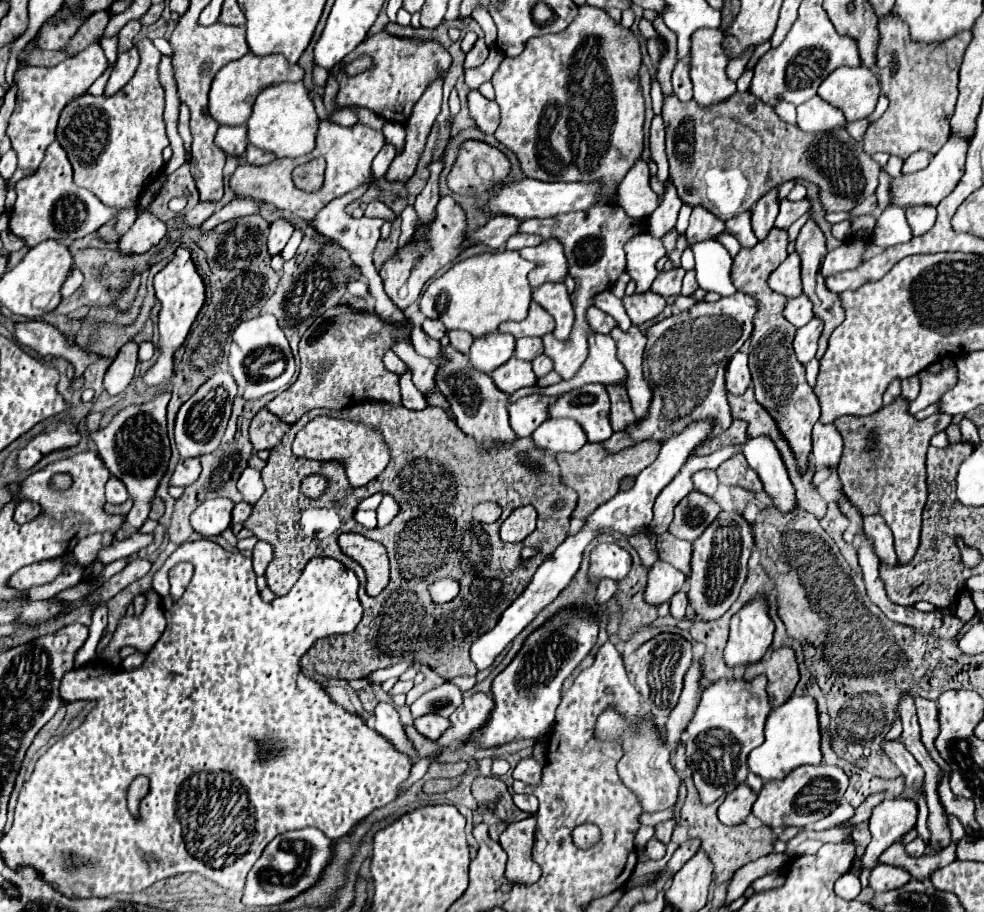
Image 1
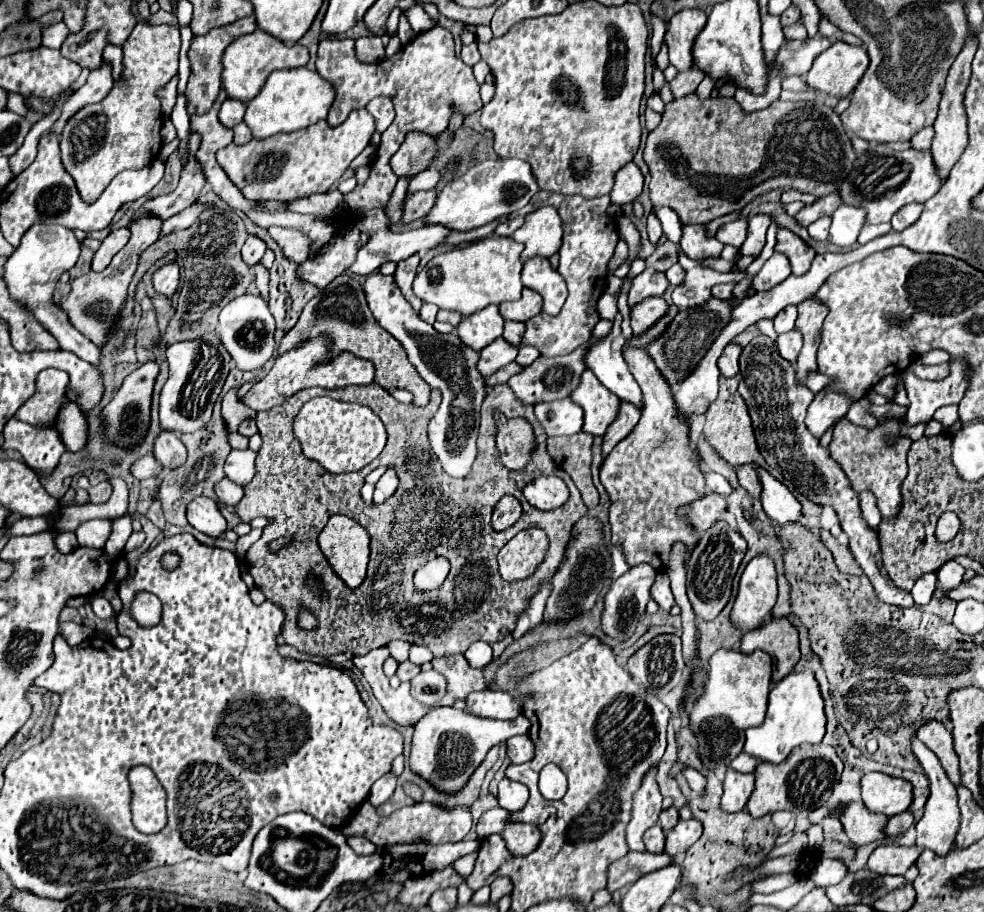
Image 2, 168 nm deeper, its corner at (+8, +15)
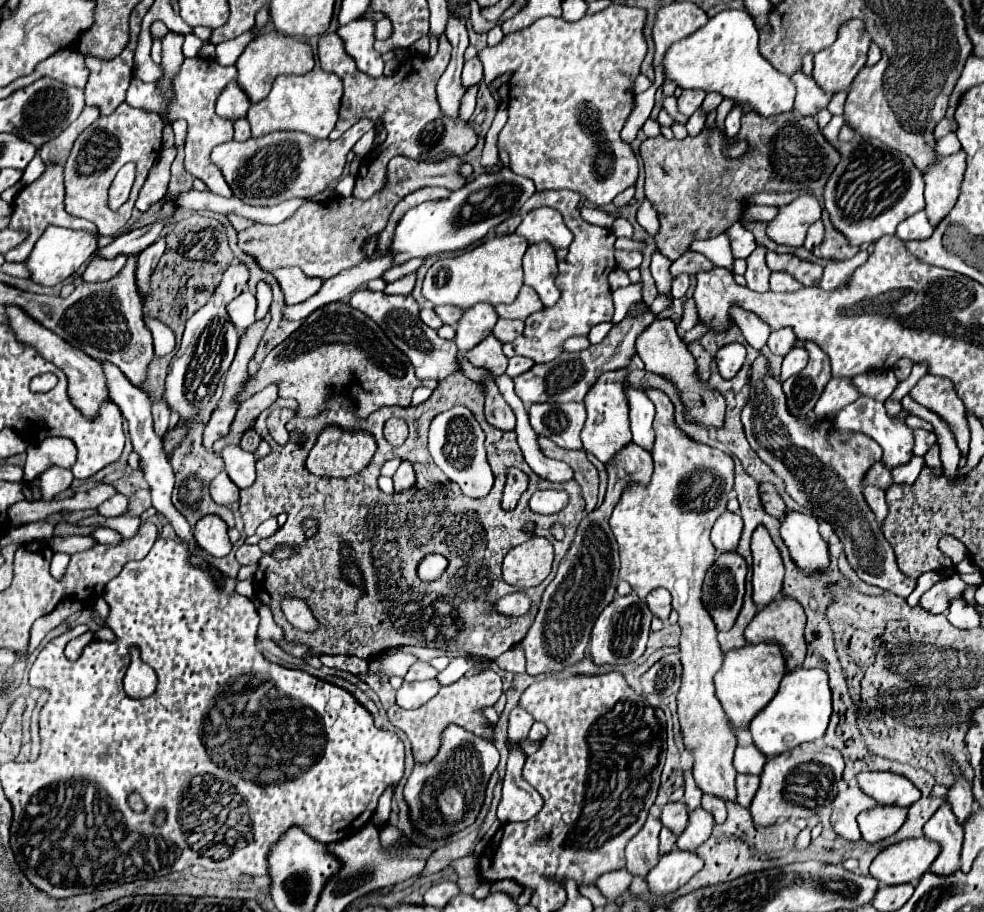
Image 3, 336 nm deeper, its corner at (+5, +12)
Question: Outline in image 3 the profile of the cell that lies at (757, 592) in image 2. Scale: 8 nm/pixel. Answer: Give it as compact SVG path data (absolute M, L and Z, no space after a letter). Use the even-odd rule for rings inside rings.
M757 528L751 538L753 552L753 602L761 610L771 604L783 590L783 562L781 554L775 548L769 532L765 528Z

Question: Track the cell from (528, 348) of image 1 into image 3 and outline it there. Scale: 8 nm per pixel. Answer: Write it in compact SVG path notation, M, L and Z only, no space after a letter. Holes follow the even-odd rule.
M499 318L499 322L495 324L495 338L499 338L501 342L513 342L515 336L519 336L523 332L523 322L519 320L505 320L505 318Z

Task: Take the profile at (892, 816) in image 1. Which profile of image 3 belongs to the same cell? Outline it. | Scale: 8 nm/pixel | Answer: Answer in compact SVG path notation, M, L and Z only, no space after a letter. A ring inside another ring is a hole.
M861 772L857 776L859 788L871 796L879 806L909 808L919 800L921 792L903 776L891 772Z

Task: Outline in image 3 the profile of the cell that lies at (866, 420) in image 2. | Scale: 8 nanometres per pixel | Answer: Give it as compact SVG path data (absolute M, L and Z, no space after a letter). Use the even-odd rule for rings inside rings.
M759 354L751 364L749 400L743 408L741 420L751 448L767 466L771 466L771 470L775 470L777 476L783 478L787 494L813 516L819 516L835 528L835 534L845 546L845 556L857 576L867 584L875 584L907 598L915 588L915 580L901 576L893 548L883 538L881 524L873 518L861 494L863 472L881 458L883 450L879 444L861 432L851 432L845 442L831 420L791 414L783 384L779 376L771 374L763 354Z

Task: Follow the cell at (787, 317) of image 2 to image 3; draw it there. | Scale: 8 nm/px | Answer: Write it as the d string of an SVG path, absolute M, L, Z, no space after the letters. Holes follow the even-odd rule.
M789 326L779 328L777 332L771 332L771 336L767 340L767 346L771 348L771 352L779 354L779 356L785 356L787 350L793 348L793 344L795 344L795 332Z

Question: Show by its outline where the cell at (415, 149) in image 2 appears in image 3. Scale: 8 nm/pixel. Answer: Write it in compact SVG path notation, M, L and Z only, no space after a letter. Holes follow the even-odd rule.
M447 156L439 162L419 162L411 158L393 158L387 170L387 186L379 194L367 201L361 201L353 196L347 198L331 198L329 202L321 204L305 204L301 206L291 218L287 218L281 224L267 226L267 224L255 224L245 232L239 232L239 246L255 256L259 264L265 270L277 270L277 268L289 268L297 266L307 276L319 276L323 280L339 274L341 270L347 270L359 260L365 258L361 252L361 246L367 242L369 236L375 232L381 232L387 226L387 220L393 212L393 208L403 200L407 194L425 188L425 186L445 186L449 190L461 188L465 180L457 174L457 168L461 164L461 158Z

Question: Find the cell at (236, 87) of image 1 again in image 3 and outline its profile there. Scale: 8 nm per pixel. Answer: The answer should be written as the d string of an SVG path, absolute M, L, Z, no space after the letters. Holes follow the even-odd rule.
M269 32L269 34L261 34L255 40L251 40L247 44L247 48L243 50L243 54L237 60L237 84L243 88L243 92L249 96L249 100L261 102L263 98L267 98L267 94L271 92L271 84L279 74L307 74L313 70L313 52L309 48L309 44L299 42L295 38L277 34L277 32Z

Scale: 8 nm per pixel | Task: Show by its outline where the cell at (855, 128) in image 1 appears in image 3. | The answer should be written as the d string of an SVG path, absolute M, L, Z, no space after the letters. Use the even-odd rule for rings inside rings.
M839 92L839 94L835 94L835 96L831 98L831 102L829 102L827 110L829 110L831 114L843 114L845 100L847 100L847 92Z

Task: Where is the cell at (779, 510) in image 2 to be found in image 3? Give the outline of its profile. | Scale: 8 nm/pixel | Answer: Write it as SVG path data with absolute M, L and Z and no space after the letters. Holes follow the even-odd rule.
M787 508L785 516L781 518L779 534L789 546L791 558L801 570L813 572L827 568L827 542L819 536L817 520L813 516L805 516L803 512Z

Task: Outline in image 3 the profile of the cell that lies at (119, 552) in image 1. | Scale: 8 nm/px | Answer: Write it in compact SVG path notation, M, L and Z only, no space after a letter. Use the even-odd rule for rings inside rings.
M69 536L65 540L59 538L51 538L49 546L53 552L67 552L67 554L75 554L79 550L89 550L97 544L97 540L93 536Z

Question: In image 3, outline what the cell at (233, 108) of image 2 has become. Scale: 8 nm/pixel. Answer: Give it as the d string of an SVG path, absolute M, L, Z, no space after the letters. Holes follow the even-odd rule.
M231 82L219 96L217 114L227 120L237 120L237 118L247 116L249 106L251 106L251 102L249 102L247 94L237 86L237 82Z

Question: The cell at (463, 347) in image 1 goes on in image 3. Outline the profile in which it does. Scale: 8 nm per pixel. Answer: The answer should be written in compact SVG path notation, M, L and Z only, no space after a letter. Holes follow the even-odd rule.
M437 306L435 312L443 320L443 324L449 324L449 326L455 326L459 322L461 314L463 314L463 312L459 312L457 308L451 308L451 306Z

